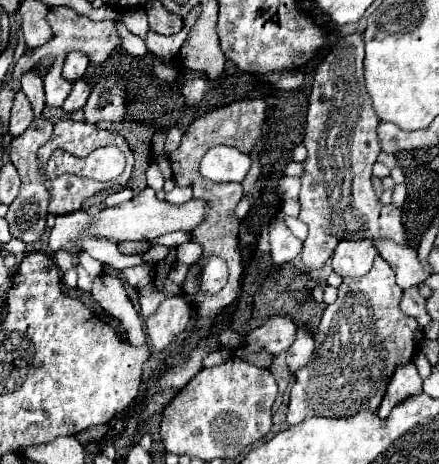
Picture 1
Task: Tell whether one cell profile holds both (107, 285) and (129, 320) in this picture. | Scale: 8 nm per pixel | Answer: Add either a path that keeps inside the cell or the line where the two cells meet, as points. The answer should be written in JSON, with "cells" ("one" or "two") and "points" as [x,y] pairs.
{"cells":"one","points":[[119,300]]}

